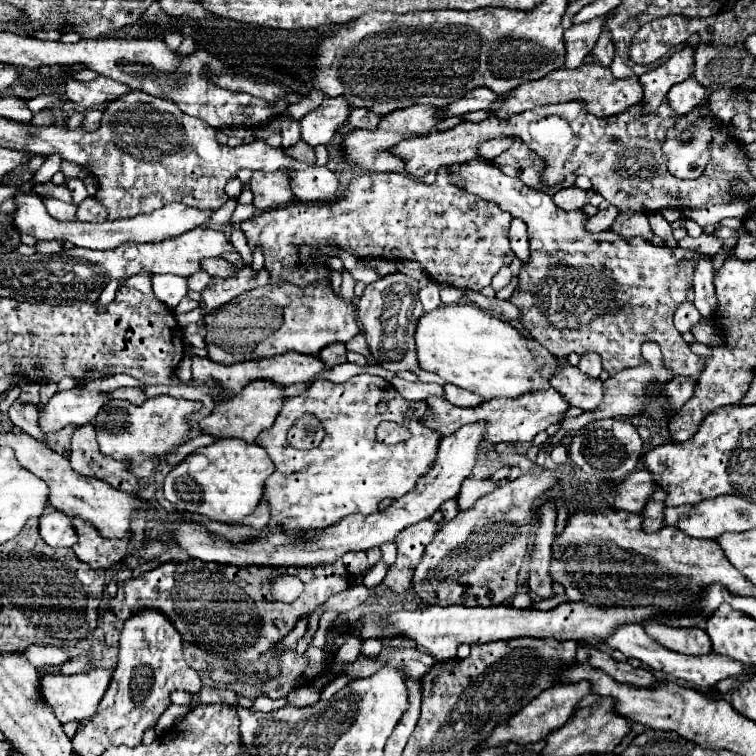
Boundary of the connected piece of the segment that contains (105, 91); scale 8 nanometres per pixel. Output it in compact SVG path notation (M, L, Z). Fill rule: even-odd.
M97 76L91 82L69 80L65 84L65 88L67 88L69 100L73 100L73 102L85 106L85 108L95 108L99 104L119 100L121 96L125 96L127 92L131 92L131 88L127 84L111 80L107 76Z

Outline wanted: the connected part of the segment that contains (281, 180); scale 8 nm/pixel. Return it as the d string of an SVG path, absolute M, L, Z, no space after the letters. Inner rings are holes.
M253 172L253 178L249 182L253 192L253 206L257 210L271 210L279 208L283 204L289 204L293 200L293 192L287 180L285 172Z

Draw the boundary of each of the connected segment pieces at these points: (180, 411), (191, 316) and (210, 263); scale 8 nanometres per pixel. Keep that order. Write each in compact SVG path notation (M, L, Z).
M171 396L145 400L143 406L133 406L125 400L111 400L111 404L107 404L103 412L99 412L99 418L95 418L95 432L101 454L123 462L125 468L133 472L137 478L149 476L155 468L153 458L163 458L167 452L175 450L189 438L189 424L185 418L197 412L199 408L201 402L177 400Z
M195 308L195 310L183 312L183 314L177 314L177 312L175 312L175 318L177 318L179 326L185 328L187 324L197 324L197 322L203 318L203 314L201 314L201 308Z
M223 258L203 260L203 270L207 270L207 274L213 276L213 278L233 278L237 274L233 270L233 266L227 260L223 260Z

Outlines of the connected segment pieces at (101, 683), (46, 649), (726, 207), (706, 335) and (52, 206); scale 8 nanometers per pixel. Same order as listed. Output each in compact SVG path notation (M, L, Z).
M89 670L81 674L43 674L39 680L39 696L41 700L53 708L55 716L61 724L81 722L95 714L103 692L107 690L111 680L111 670Z
M31 646L25 650L25 656L35 668L43 668L51 664L59 666L69 660L69 654L57 646Z
M733 202L733 204L705 204L701 208L683 208L681 216L697 222L699 226L707 226L707 224L715 226L723 218L739 218L739 220L743 220L747 210L749 210L749 206L741 204L741 202Z
M699 322L697 326L693 326L691 332L693 332L695 340L701 342L701 344L707 344L707 346L719 346L719 344L723 344L723 340L719 338L719 332L715 332L715 328L711 324Z
M45 200L45 208L47 208L47 212L49 212L55 220L59 220L59 222L73 222L73 220L77 220L77 205L75 204L74 218L73 204L65 204L65 202L61 202L61 200Z

